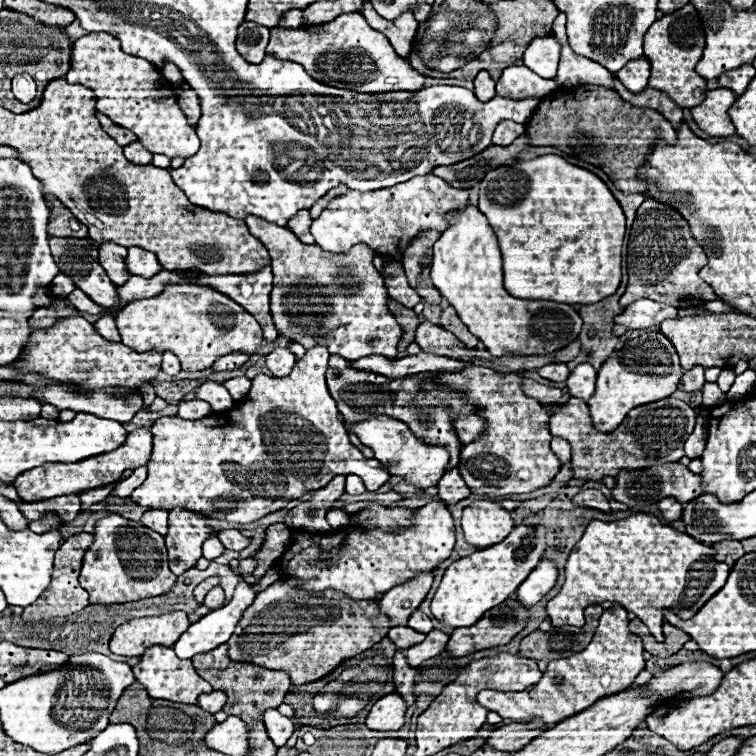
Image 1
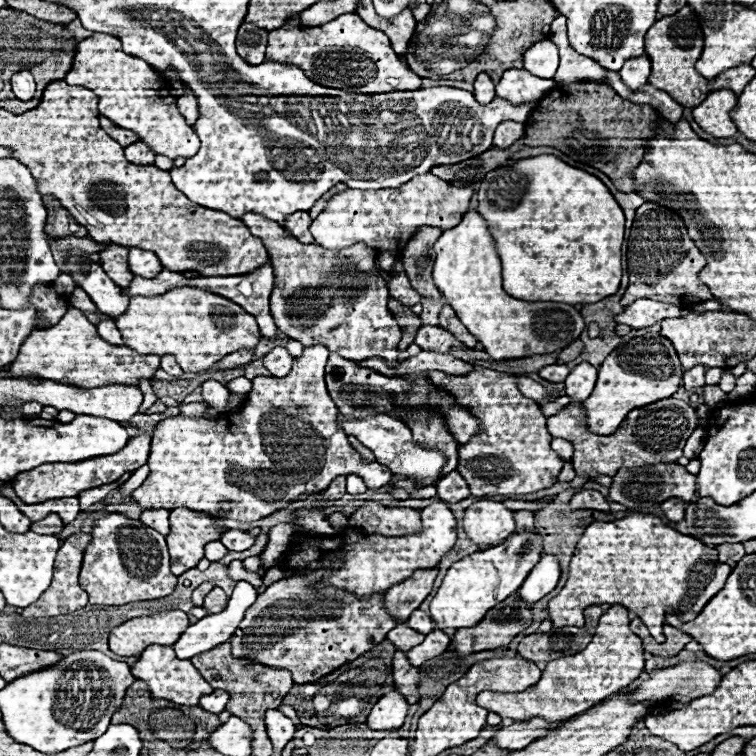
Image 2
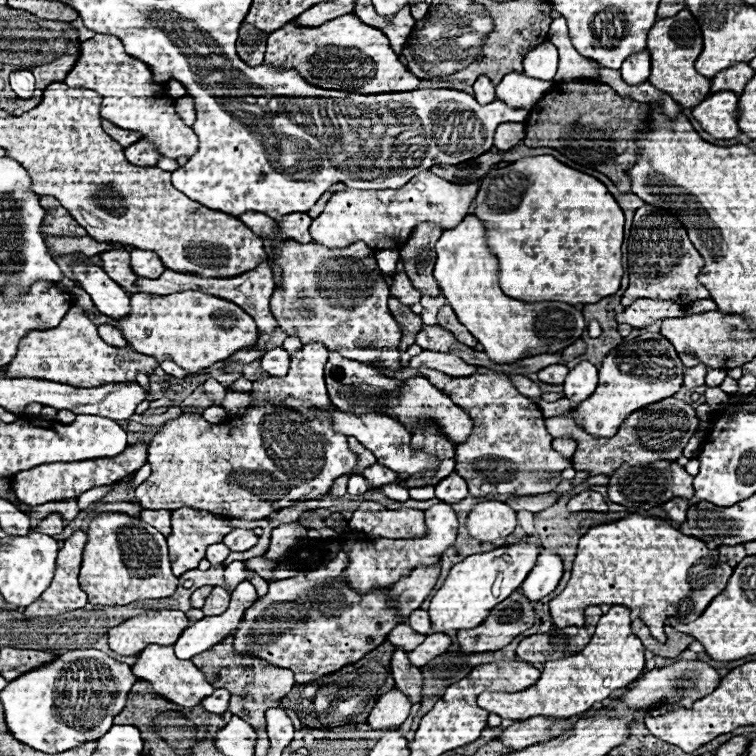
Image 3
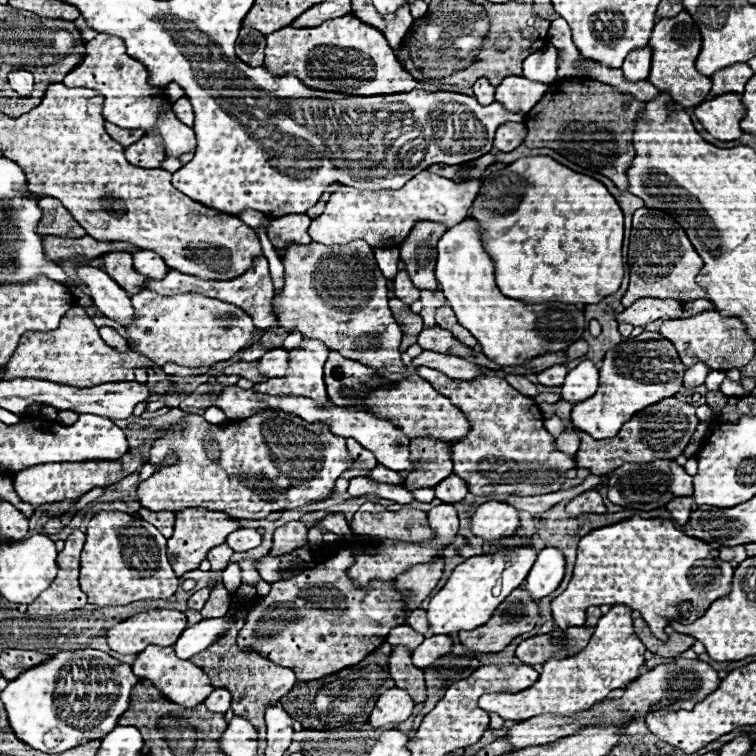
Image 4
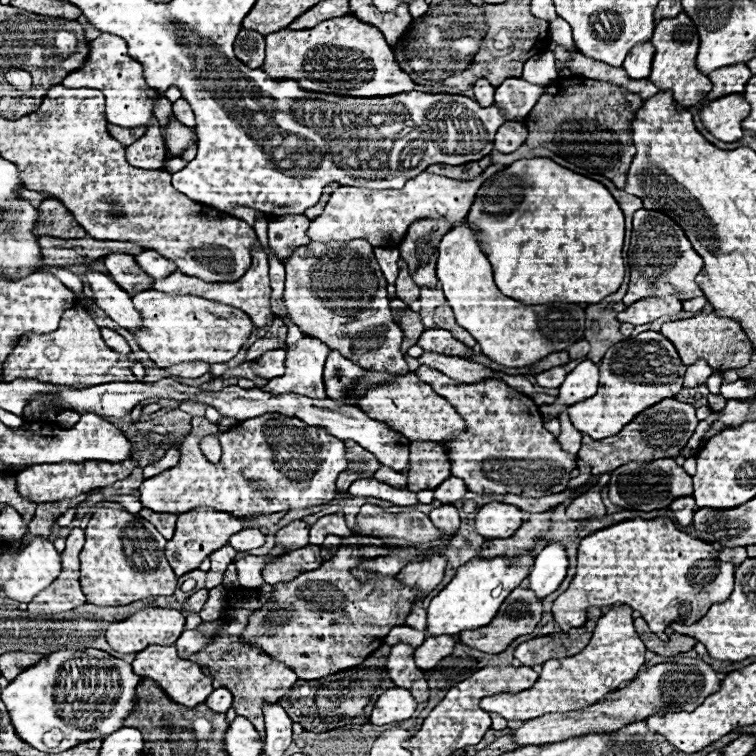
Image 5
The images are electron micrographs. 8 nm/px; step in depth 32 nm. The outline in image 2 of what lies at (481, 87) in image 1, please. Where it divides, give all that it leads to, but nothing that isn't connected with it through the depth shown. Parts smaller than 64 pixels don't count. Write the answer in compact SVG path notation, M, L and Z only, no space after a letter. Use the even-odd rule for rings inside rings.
M478 74L474 82L474 96L480 104L488 104L494 98L494 84L486 74Z

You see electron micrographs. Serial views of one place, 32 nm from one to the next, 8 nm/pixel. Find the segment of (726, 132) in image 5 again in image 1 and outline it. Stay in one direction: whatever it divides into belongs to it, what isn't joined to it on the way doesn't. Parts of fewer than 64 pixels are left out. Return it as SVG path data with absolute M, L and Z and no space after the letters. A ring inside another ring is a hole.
M708 90L706 100L700 106L694 106L690 112L694 122L706 134L726 138L736 134L736 128L728 118L728 110L734 106L734 102L736 94L732 94L732 90Z

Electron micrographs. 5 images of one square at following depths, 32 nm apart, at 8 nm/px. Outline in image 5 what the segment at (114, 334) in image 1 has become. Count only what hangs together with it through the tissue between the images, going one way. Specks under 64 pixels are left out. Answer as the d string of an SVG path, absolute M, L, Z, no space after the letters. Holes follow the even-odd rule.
M100 328L100 332L102 332L102 338L106 340L106 344L108 344L112 350L116 350L116 352L120 352L120 354L128 354L128 352L130 352L130 346L126 344L126 340L124 340L120 334L116 334L116 332L110 330L110 328Z

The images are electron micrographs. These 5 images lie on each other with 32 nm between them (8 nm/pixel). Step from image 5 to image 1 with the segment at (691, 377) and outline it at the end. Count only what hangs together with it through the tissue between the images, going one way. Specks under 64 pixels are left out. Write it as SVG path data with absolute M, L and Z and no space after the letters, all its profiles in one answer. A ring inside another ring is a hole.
M694 366L692 370L686 370L682 376L682 390L694 392L704 386L704 366Z

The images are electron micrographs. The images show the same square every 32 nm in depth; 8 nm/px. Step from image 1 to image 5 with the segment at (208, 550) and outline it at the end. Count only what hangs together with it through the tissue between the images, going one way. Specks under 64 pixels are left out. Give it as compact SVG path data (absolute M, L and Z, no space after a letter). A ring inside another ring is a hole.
M222 546L220 550L212 552L212 554L210 554L212 572L226 572L228 564L232 564L232 560L234 560L236 554L238 554L238 552L236 552L232 546Z

